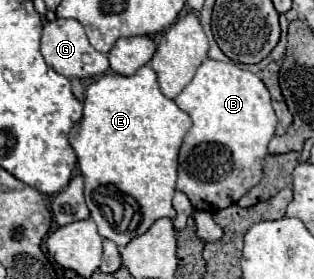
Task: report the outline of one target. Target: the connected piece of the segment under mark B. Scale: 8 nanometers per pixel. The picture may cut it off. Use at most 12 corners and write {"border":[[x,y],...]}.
{"border":[[204,59],[174,101],[192,119],[176,189],[220,211],[260,181],[268,89]]}

